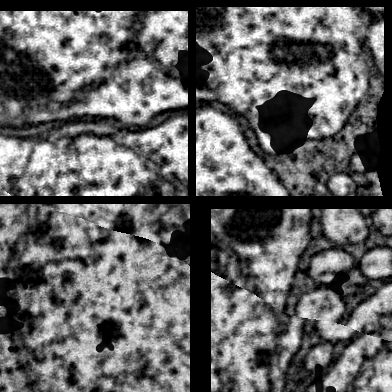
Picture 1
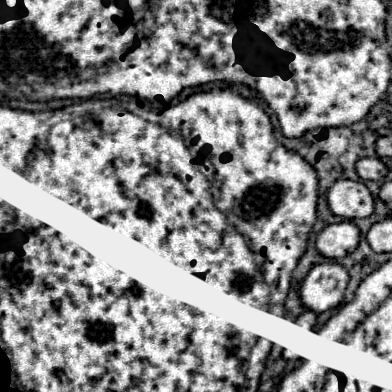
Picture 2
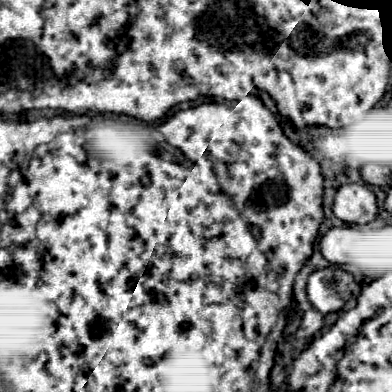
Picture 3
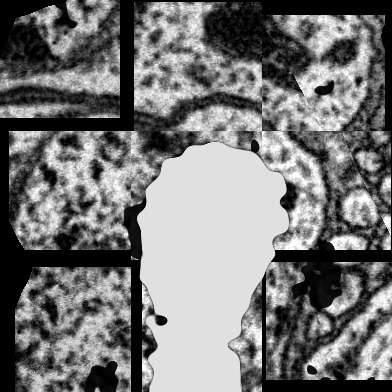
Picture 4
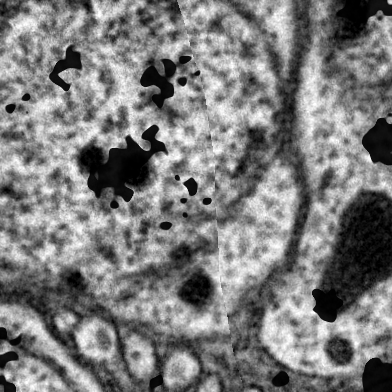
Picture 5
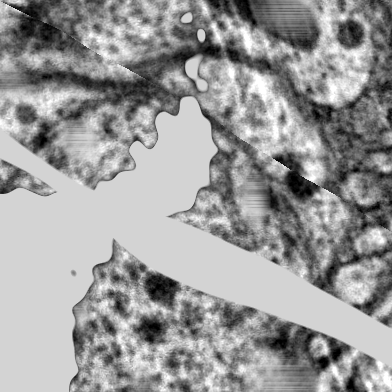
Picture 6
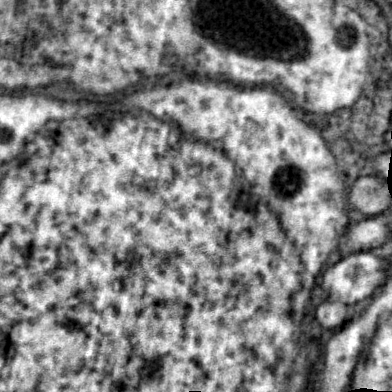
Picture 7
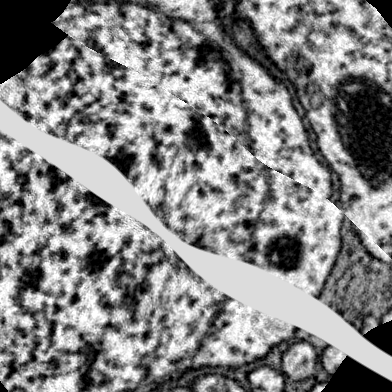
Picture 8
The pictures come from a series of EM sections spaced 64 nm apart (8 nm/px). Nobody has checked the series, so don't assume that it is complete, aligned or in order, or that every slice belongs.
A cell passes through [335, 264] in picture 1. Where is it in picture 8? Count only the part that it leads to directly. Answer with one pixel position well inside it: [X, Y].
[267, 385]

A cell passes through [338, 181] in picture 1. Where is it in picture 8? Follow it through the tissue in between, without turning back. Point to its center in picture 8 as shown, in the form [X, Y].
[334, 358]

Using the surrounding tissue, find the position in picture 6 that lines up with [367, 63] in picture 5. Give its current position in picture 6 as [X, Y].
[66, 3]

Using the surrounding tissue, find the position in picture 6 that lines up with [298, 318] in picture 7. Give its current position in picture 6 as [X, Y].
[290, 349]

